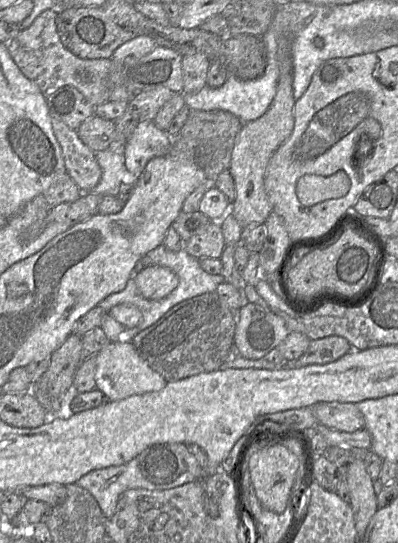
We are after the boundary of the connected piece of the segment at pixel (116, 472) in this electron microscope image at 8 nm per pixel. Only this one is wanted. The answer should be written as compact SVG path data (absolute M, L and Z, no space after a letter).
M136 456L119 466L90 471L77 480L76 484L87 490L97 501L104 516L110 518L115 513L120 495L129 489L165 490L195 480L196 477L193 474L185 472L169 484L154 484L142 475Z

